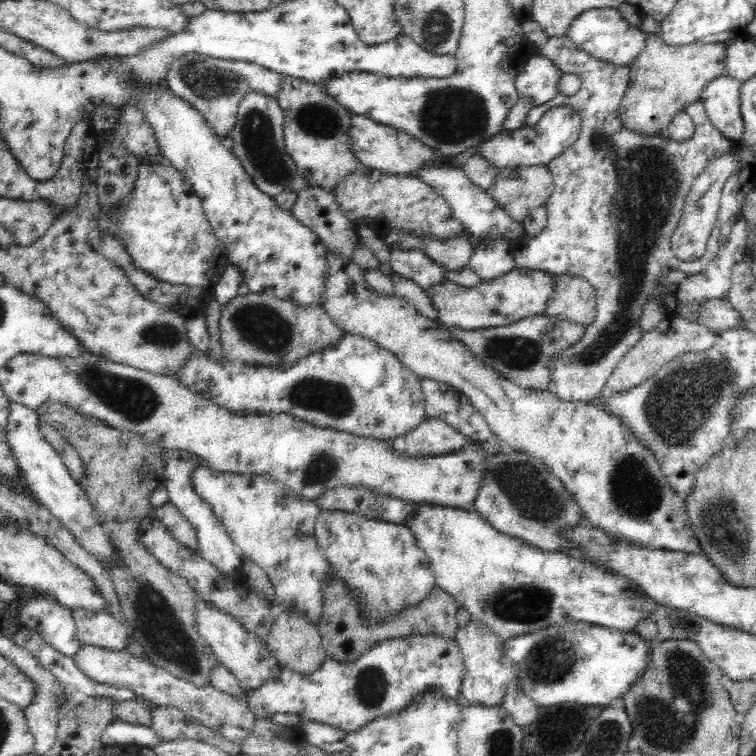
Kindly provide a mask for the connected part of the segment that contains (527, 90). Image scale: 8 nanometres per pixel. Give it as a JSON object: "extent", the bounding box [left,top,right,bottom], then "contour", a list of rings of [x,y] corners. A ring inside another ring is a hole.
{"extent":[515,54,562,106],"contour":[[[536,54],[515,74],[517,93],[532,98],[535,106],[541,106],[559,94],[557,84],[562,73],[551,60]]]}

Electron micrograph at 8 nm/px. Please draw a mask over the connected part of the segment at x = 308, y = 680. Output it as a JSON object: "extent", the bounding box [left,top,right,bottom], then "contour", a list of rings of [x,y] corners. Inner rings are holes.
{"extent":[246,633,465,733],"contour":[[[416,633],[384,640],[354,661],[340,662],[326,657],[309,675],[278,664],[272,667],[270,678],[260,688],[247,691],[246,695],[248,707],[258,720],[270,720],[275,713],[297,714],[301,721],[320,722],[349,733],[376,718],[398,714],[430,689],[462,702],[459,692],[465,672],[455,640]]]}

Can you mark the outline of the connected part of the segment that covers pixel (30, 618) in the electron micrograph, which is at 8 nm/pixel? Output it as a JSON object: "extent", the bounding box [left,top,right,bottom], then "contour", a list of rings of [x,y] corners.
{"extent":[20,598,82,658],"contour":[[[32,598],[20,606],[20,628],[34,629],[43,640],[65,656],[74,658],[82,644],[77,638],[77,627],[72,612],[49,598]]]}

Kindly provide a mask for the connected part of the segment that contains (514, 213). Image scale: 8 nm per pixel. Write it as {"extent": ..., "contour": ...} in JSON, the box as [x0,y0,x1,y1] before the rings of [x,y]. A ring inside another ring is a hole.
{"extent":[487,166,553,222],"contour":[[[518,166],[499,170],[487,193],[512,220],[523,222],[533,208],[545,204],[553,190],[547,166]]]}

